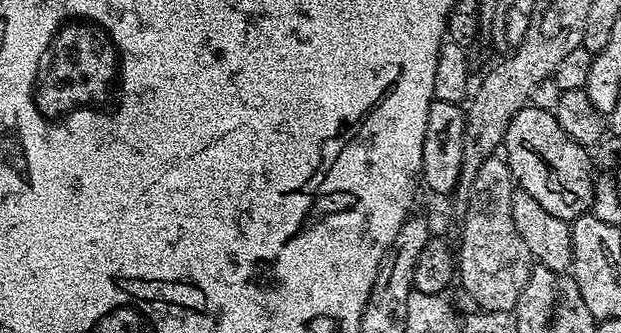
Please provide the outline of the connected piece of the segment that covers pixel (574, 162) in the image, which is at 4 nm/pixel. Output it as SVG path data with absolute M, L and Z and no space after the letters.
M526 106L511 118L511 126L507 126L505 143L503 145L503 159L508 164L516 187L522 192L531 194L547 214L555 214L555 218L563 218L570 222L586 215L593 207L593 182L595 171L589 161L590 153L579 142L575 142L565 133L563 126L559 126L556 116L547 110L539 110Z

